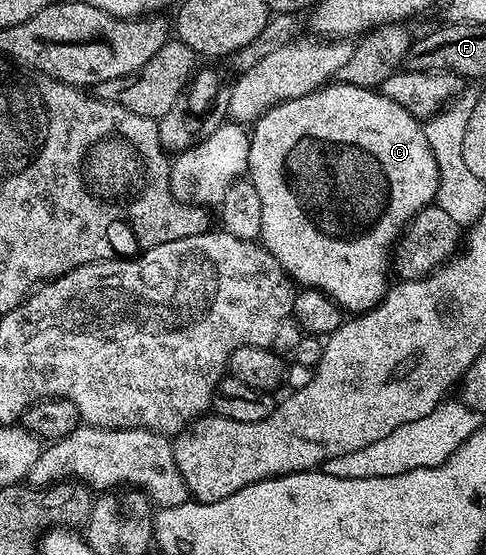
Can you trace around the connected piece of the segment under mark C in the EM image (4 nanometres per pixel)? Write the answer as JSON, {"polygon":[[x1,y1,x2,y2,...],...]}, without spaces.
{"polygon":[[338,80,323,86,320,90,314,90,308,96,300,96,296,100,288,100,281,102,279,106,273,106,263,118,253,123,249,139,248,179,255,186,256,195,260,198,260,245,276,259,287,278,293,280,299,287,319,290,346,312,371,310,386,294,388,283,391,281,389,278,392,278,392,251,402,231,405,230,406,223,418,211,431,205,438,196,436,156,432,156,432,148,428,148,423,123,408,112,404,112,400,104,388,100,388,96,384,96,377,89,356,88]]}

